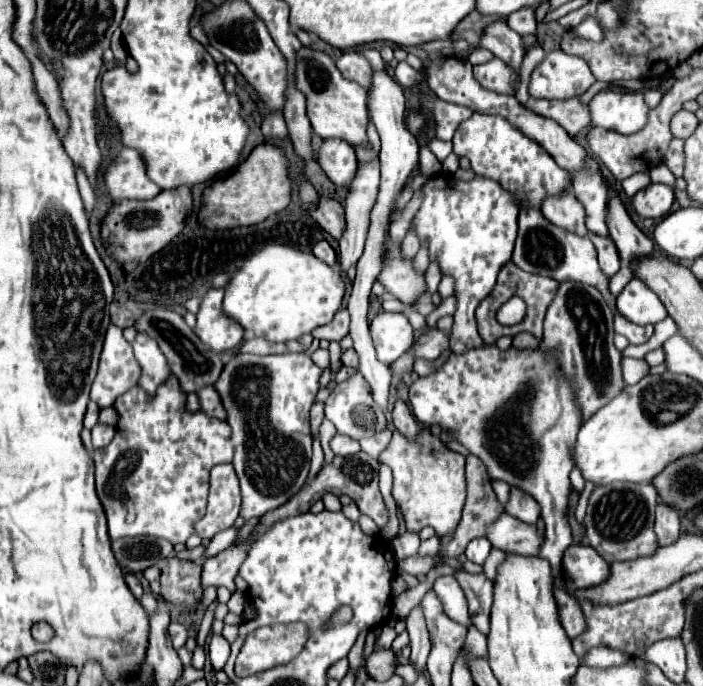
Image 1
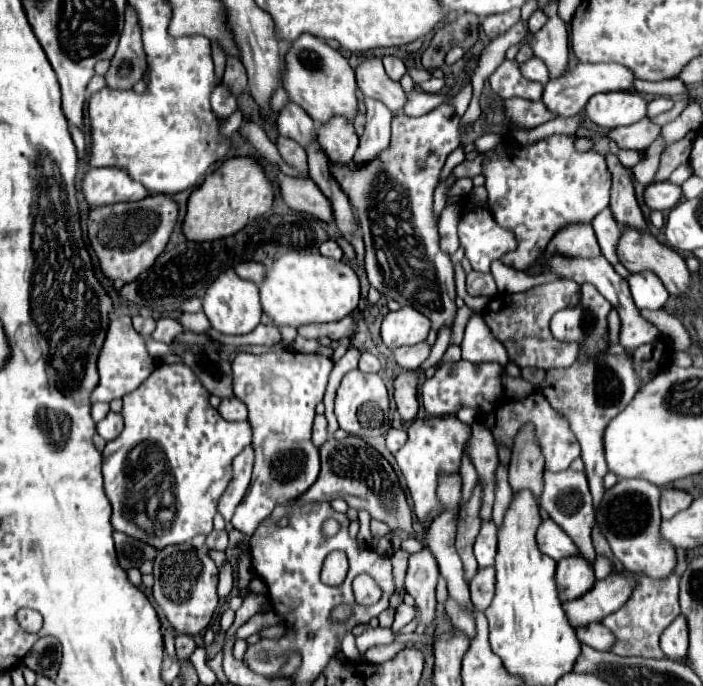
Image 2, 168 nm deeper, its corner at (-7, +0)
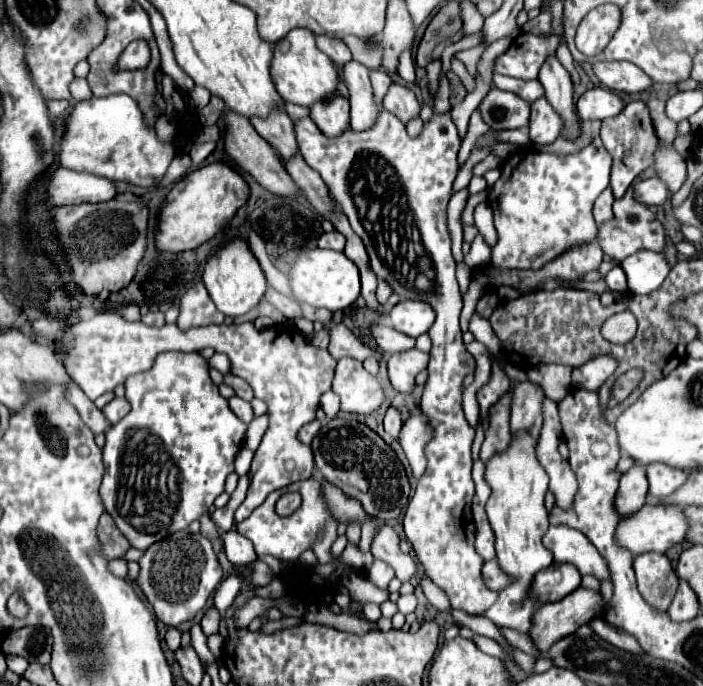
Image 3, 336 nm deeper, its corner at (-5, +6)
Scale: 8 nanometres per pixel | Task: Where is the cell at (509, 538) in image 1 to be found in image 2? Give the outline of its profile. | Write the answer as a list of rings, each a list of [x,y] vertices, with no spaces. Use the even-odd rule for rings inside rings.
[[[543,520],[539,530],[537,530],[537,544],[539,550],[547,556],[551,556],[553,560],[561,560],[561,558],[569,558],[569,556],[579,556],[579,548],[575,546],[575,542],[555,524],[549,520]]]

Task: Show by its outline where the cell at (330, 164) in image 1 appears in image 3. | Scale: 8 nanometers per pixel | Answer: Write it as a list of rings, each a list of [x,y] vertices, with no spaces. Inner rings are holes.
[[[335,96],[325,100],[325,104],[315,104],[311,108],[311,118],[327,138],[337,138],[349,130],[349,102]]]

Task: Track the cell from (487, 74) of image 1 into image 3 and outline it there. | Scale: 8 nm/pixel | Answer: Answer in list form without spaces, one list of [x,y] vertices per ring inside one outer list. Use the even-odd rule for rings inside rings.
[[[495,74],[493,76],[493,84],[499,88],[499,90],[507,90],[507,92],[513,92],[517,96],[521,96],[523,100],[527,102],[535,102],[537,98],[543,96],[543,86],[539,80],[519,80],[519,78],[511,78],[511,76],[501,76],[501,74]]]

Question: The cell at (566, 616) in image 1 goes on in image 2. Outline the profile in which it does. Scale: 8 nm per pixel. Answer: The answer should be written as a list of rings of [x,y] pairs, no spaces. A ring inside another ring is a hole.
[[[587,624],[583,628],[577,628],[579,642],[593,646],[595,650],[611,650],[615,644],[615,636],[611,630],[607,630],[603,624]]]

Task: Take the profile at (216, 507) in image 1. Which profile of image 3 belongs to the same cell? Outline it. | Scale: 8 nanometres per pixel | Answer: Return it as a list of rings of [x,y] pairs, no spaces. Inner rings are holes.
[[[259,416],[255,418],[251,424],[249,424],[249,430],[247,430],[247,436],[245,436],[245,448],[249,450],[257,450],[263,434],[267,430],[267,416]]]

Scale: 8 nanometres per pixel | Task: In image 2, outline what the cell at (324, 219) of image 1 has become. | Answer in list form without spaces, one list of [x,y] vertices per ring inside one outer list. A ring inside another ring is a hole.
[[[279,174],[277,184],[279,184],[281,198],[289,208],[293,208],[297,212],[313,214],[315,218],[319,218],[323,222],[333,222],[329,200],[321,194],[321,190],[315,186],[315,182],[311,182],[307,178],[293,178],[293,176]]]

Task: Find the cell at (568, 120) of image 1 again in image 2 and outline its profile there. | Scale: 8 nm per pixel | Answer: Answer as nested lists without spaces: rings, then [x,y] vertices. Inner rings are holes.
[[[509,98],[503,102],[503,108],[505,108],[505,118],[509,122],[509,126],[515,126],[515,128],[535,128],[551,118],[555,118],[555,114],[551,114],[543,102],[527,102],[523,98]]]

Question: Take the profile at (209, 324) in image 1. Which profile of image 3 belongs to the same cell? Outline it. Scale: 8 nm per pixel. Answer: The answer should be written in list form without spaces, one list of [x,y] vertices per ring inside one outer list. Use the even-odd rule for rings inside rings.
[[[235,240],[231,244],[227,244],[225,248],[221,248],[215,256],[211,256],[207,260],[205,272],[203,272],[203,284],[205,284],[211,300],[215,302],[217,310],[229,318],[245,316],[251,308],[255,308],[255,304],[263,298],[263,294],[267,290],[263,270],[259,268],[259,262],[255,260],[247,242],[243,242],[243,240]]]

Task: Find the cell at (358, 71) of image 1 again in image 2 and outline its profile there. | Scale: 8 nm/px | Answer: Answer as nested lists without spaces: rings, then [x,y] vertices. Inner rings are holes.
[[[369,58],[361,62],[355,68],[355,76],[357,76],[357,86],[361,88],[363,96],[381,100],[391,112],[399,112],[407,104],[407,94],[403,92],[401,84],[393,82],[385,74],[383,62],[379,58]]]

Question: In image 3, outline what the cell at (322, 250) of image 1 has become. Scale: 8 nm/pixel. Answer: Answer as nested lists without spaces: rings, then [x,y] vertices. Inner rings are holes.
[[[333,230],[333,232],[323,234],[323,236],[319,238],[319,246],[321,246],[321,248],[331,248],[331,250],[343,250],[343,246],[345,246],[345,236],[343,236],[341,232]]]

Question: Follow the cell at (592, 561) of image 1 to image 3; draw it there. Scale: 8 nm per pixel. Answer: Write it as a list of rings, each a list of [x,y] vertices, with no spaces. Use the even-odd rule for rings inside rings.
[[[555,562],[535,576],[533,594],[537,600],[541,600],[541,604],[547,604],[565,598],[579,586],[581,574],[577,572],[577,568],[567,562]]]

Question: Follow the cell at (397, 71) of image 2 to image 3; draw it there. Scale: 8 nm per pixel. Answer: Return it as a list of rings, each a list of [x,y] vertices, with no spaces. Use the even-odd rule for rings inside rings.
[[[379,68],[379,70],[371,70],[371,84],[373,84],[373,92],[375,92],[375,98],[381,102],[381,98],[385,96],[385,92],[387,92],[387,88],[389,88],[389,84],[391,84],[391,76],[383,70],[383,68]]]

